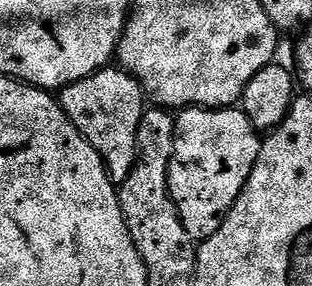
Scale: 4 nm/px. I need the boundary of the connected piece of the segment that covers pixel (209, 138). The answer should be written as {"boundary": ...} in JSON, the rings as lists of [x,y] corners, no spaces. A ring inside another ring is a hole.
{"boundary":[[[192,106],[176,117],[169,192],[191,238],[213,236],[225,224],[253,172],[260,145],[260,135],[242,109],[203,110]]]}

